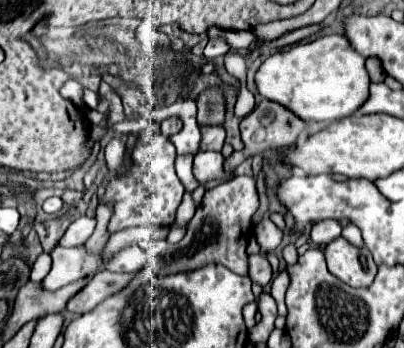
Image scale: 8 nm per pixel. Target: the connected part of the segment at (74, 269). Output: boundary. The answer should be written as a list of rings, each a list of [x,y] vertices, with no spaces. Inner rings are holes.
[[[57,245],[51,252],[51,269],[43,279],[43,287],[49,291],[61,289],[67,283],[77,281],[79,277],[89,275],[97,269],[99,255],[85,253],[83,245],[72,248],[61,248]]]

